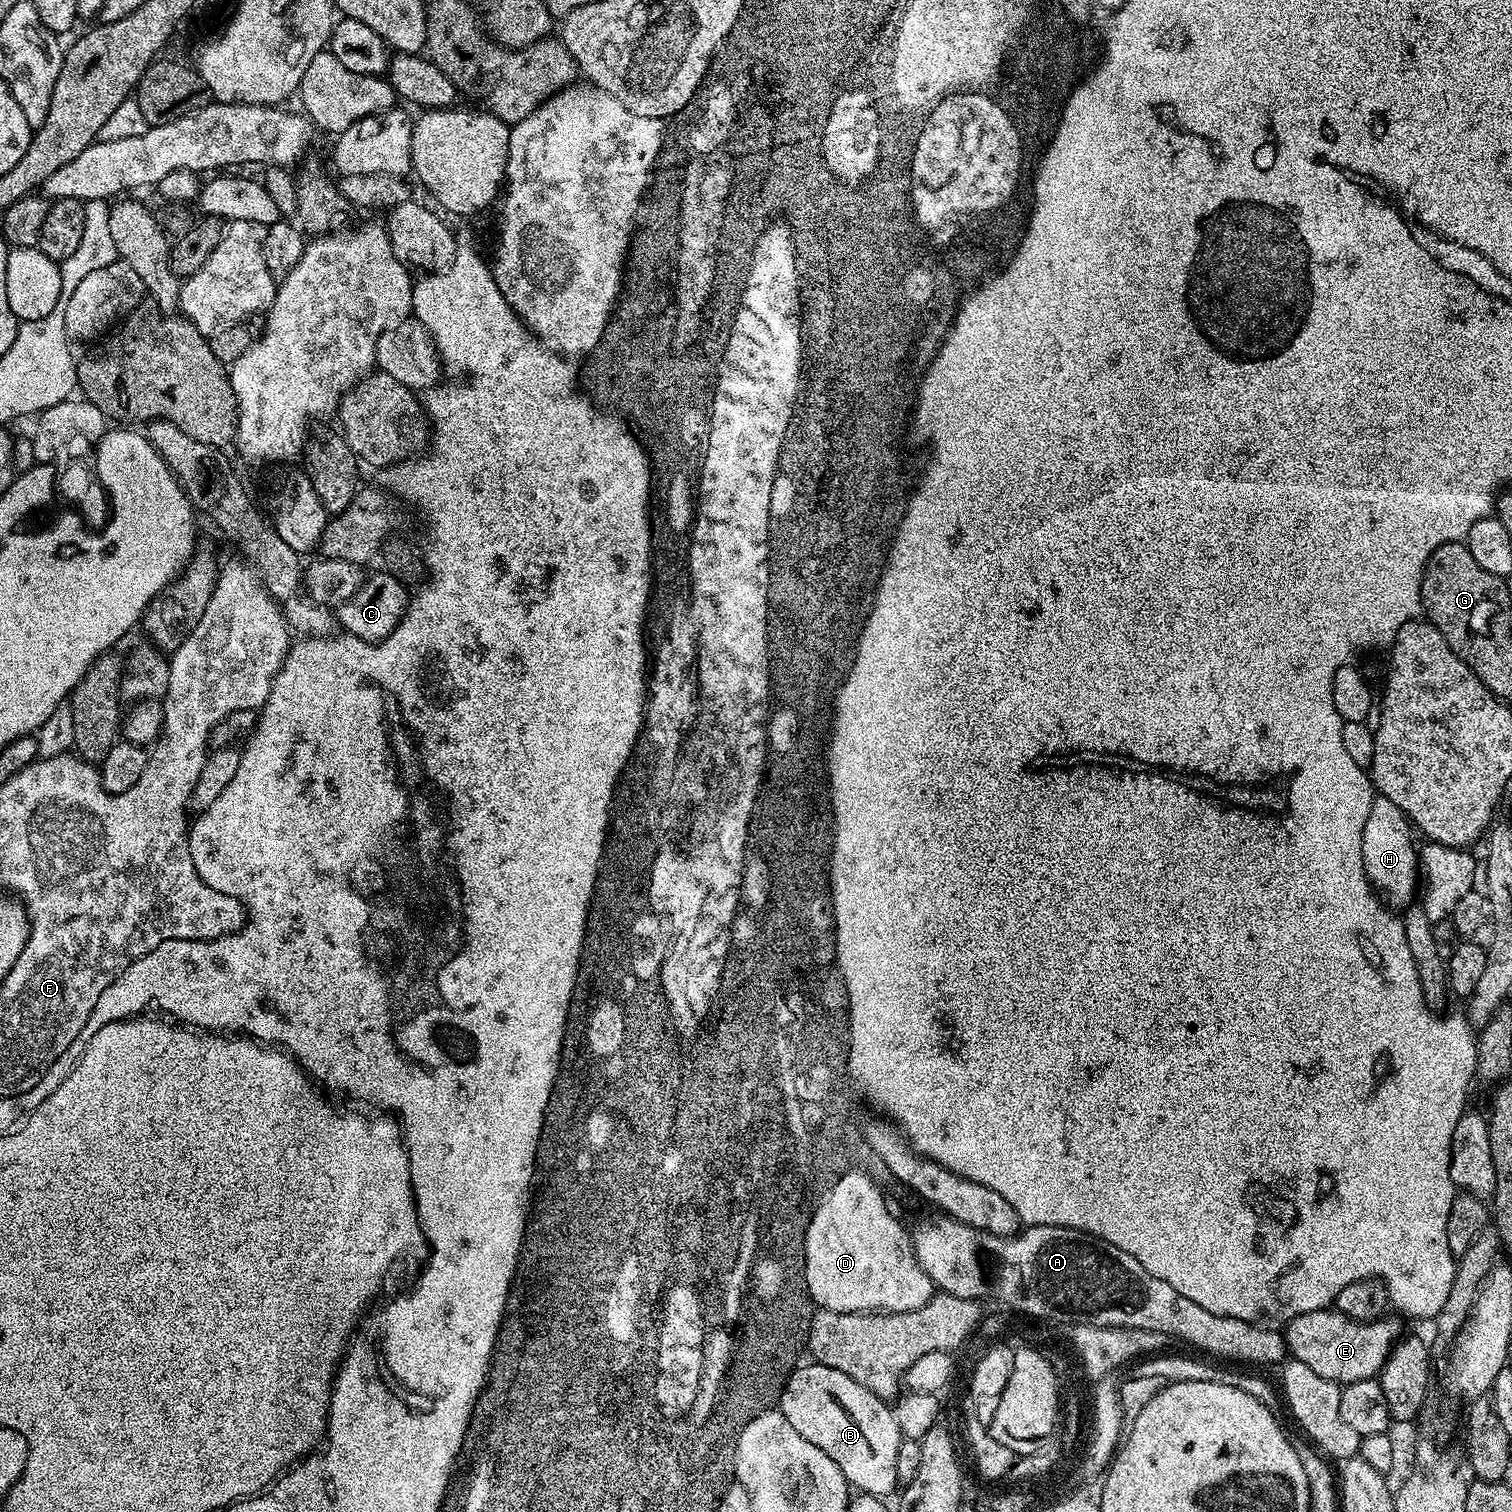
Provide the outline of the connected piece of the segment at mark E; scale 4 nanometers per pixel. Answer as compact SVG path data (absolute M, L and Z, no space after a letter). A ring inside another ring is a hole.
M1326 1307L1287 1321L1286 1348L1291 1359L1310 1366L1314 1374L1322 1374L1322 1378L1332 1380L1335 1384L1343 1386L1359 1380L1371 1380L1384 1367L1385 1360L1402 1336L1399 1322L1388 1319L1363 1324Z

